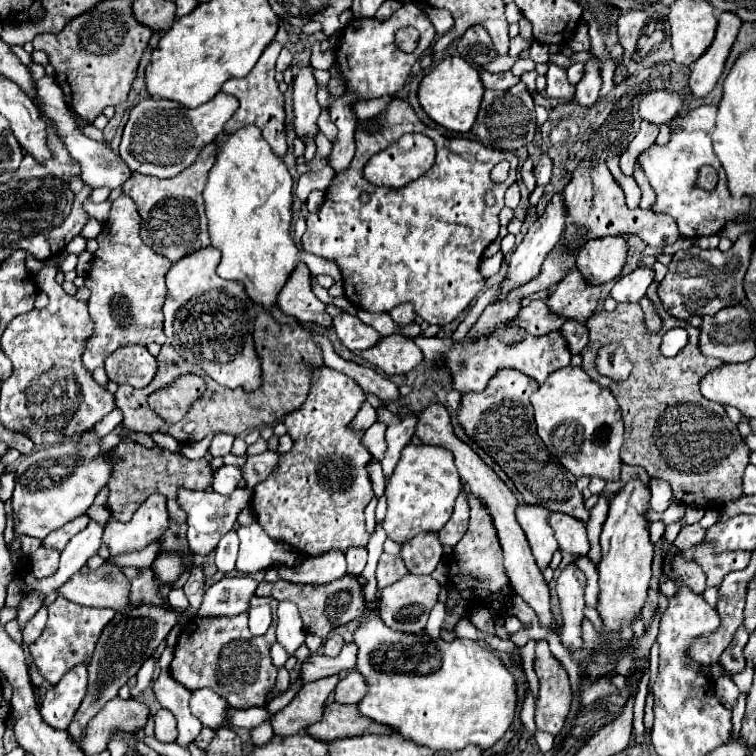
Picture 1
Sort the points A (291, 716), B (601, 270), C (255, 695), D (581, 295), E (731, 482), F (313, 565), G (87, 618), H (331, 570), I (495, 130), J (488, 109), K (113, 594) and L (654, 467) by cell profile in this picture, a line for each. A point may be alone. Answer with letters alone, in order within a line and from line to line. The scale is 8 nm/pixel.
A
B
C
D
E L
F H
G
I J
K

